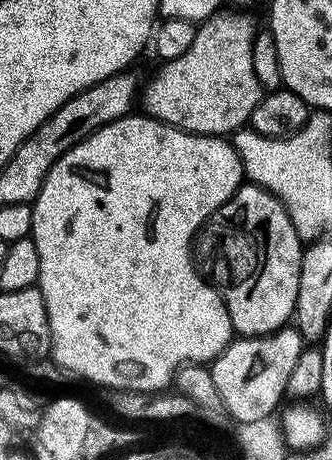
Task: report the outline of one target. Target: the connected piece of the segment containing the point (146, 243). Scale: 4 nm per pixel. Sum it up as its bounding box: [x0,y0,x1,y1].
[32,116,246,394]

